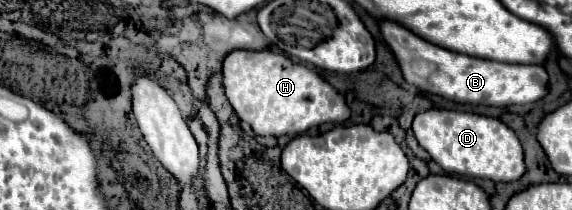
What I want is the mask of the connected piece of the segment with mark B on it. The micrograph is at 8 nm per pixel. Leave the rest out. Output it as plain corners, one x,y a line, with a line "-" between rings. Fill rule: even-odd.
382,21
380,31
384,41
392,47
406,83
416,85
426,93
434,93
456,103
492,107
526,105
542,99
548,93
548,73
542,65
510,65
454,53
416,37
414,33
392,21

